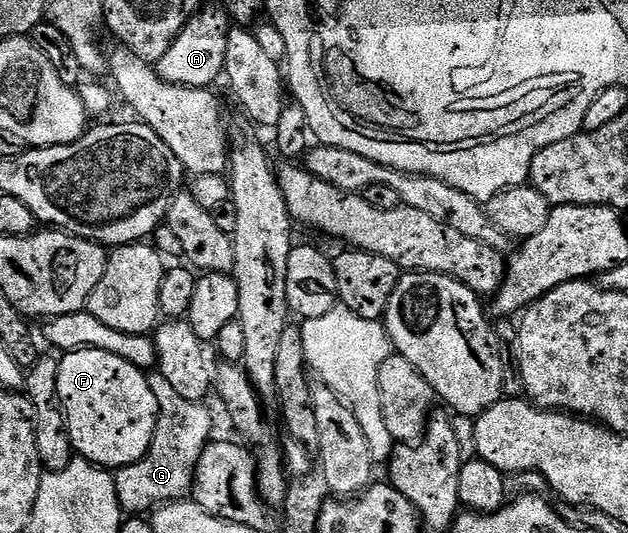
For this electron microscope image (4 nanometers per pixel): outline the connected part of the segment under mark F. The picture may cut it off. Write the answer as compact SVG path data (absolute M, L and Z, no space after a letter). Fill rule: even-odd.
M102 350L66 353L59 361L57 400L65 416L65 427L69 430L73 449L84 461L102 468L120 468L135 464L149 451L157 427L159 404L155 400L155 392L151 392L146 371L135 368L135 364L127 364L127 360L119 360L119 356L111 356L111 352Z

